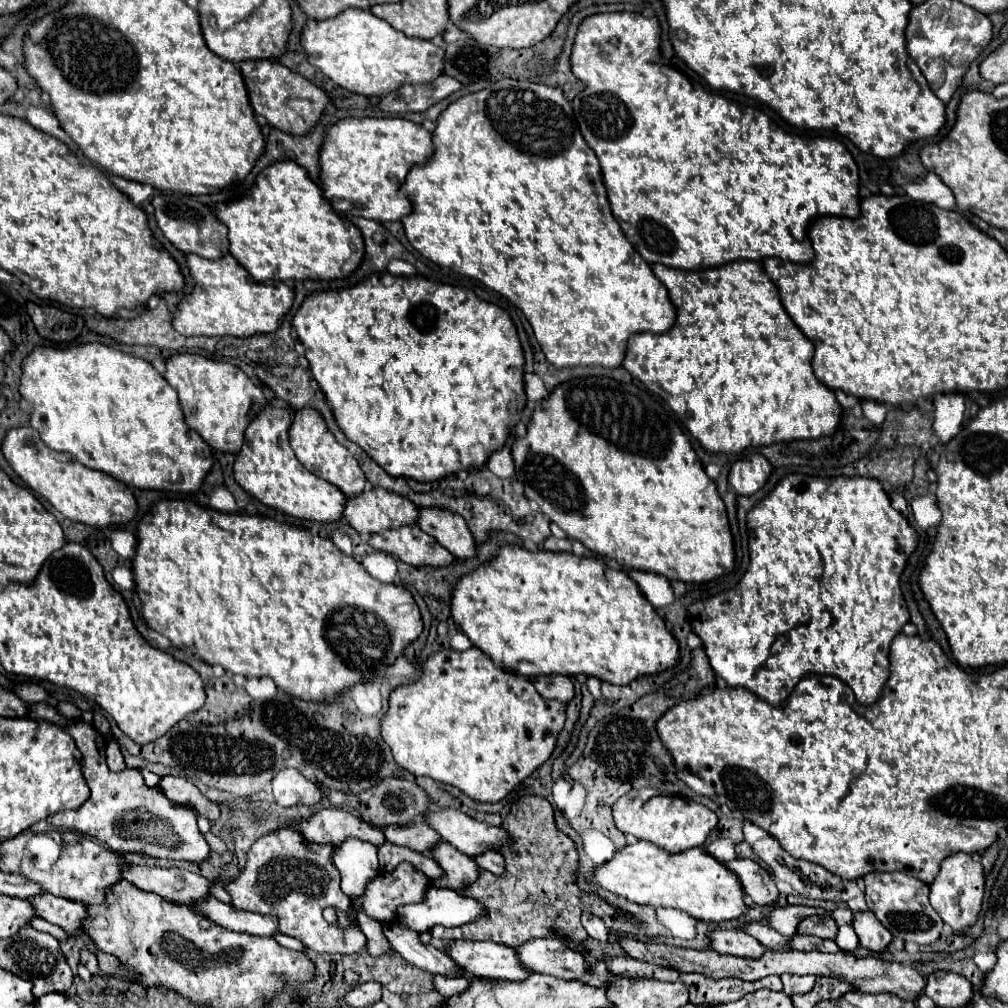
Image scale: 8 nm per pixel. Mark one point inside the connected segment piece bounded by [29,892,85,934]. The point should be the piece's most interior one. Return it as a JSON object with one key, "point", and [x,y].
{"point":[65,913]}

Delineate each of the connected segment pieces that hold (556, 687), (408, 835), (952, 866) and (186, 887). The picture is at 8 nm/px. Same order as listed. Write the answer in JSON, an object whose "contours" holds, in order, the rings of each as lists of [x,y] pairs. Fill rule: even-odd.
{"contours":[[[[557,674],[557,676],[537,676],[533,680],[537,692],[549,700],[559,700],[559,702],[569,702],[575,694],[573,690],[573,680],[569,676]]],[[[413,820],[409,826],[389,826],[383,834],[387,842],[407,846],[421,854],[429,854],[433,844],[441,840],[441,836],[437,836],[437,832],[433,832],[433,828],[429,828],[423,820]]],[[[955,852],[941,862],[941,870],[937,878],[929,884],[931,890],[929,900],[947,926],[951,926],[955,932],[965,932],[977,920],[983,900],[983,888],[985,888],[985,878],[983,878],[981,862],[965,852]]],[[[125,864],[121,876],[145,892],[155,892],[161,898],[191,906],[203,896],[209,896],[209,880],[185,868],[149,868]]]]}

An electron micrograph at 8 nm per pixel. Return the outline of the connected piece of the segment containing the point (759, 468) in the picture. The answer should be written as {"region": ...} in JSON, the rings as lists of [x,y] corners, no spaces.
{"region":[[[761,454],[737,460],[729,472],[729,484],[737,494],[755,494],[771,474],[771,464]]]}

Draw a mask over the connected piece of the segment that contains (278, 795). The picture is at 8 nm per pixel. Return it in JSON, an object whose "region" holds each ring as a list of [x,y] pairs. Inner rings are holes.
{"region":[[[285,768],[273,778],[273,796],[281,806],[297,806],[307,804],[313,806],[321,802],[321,790],[315,782],[307,780],[295,768]]]}

